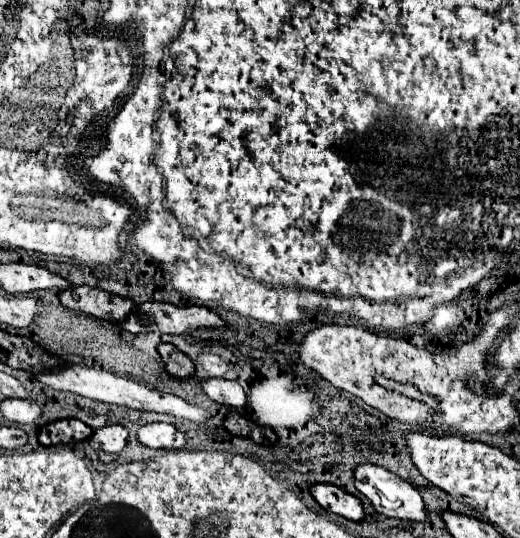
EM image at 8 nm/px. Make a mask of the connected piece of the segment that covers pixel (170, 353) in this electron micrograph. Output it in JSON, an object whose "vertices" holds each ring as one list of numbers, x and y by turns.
{"vertices":[[159,344,157,352,161,354,161,358,165,362,165,368,171,376,189,378,193,374,195,364,181,350,177,350,173,344]]}

